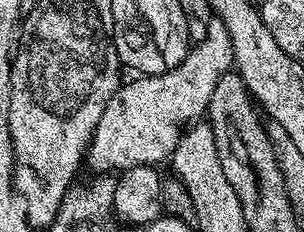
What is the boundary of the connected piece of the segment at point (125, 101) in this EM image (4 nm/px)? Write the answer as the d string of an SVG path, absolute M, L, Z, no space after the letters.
M215 17L206 28L206 39L189 50L179 67L161 75L140 75L123 84L106 101L102 117L86 152L93 172L126 172L132 167L151 167L167 160L176 147L182 128L203 120L218 77L233 70L232 42L226 25Z

